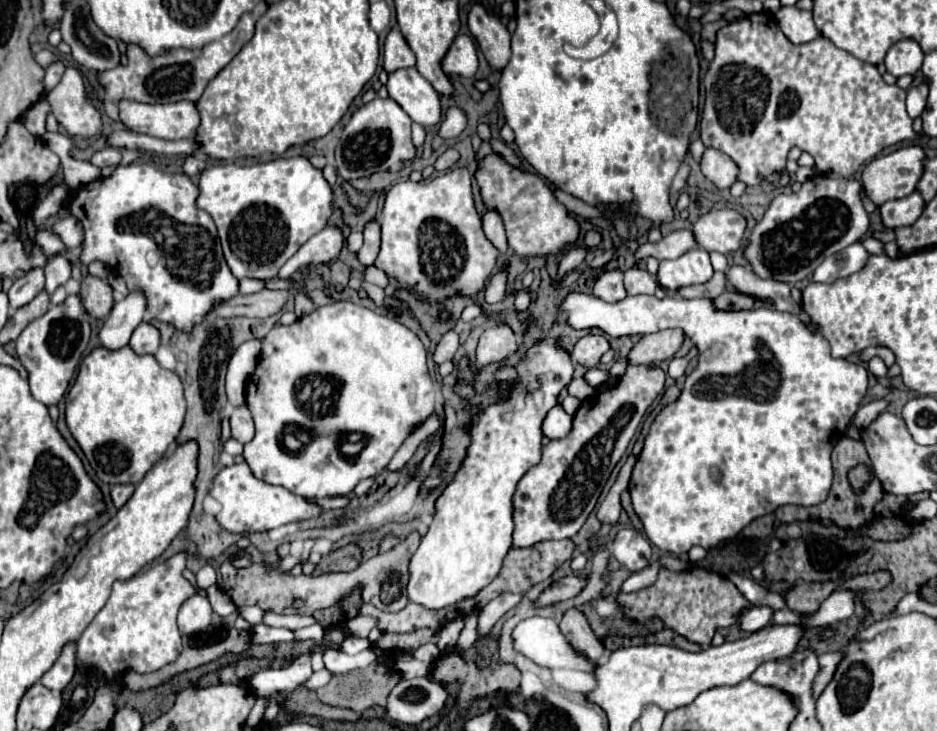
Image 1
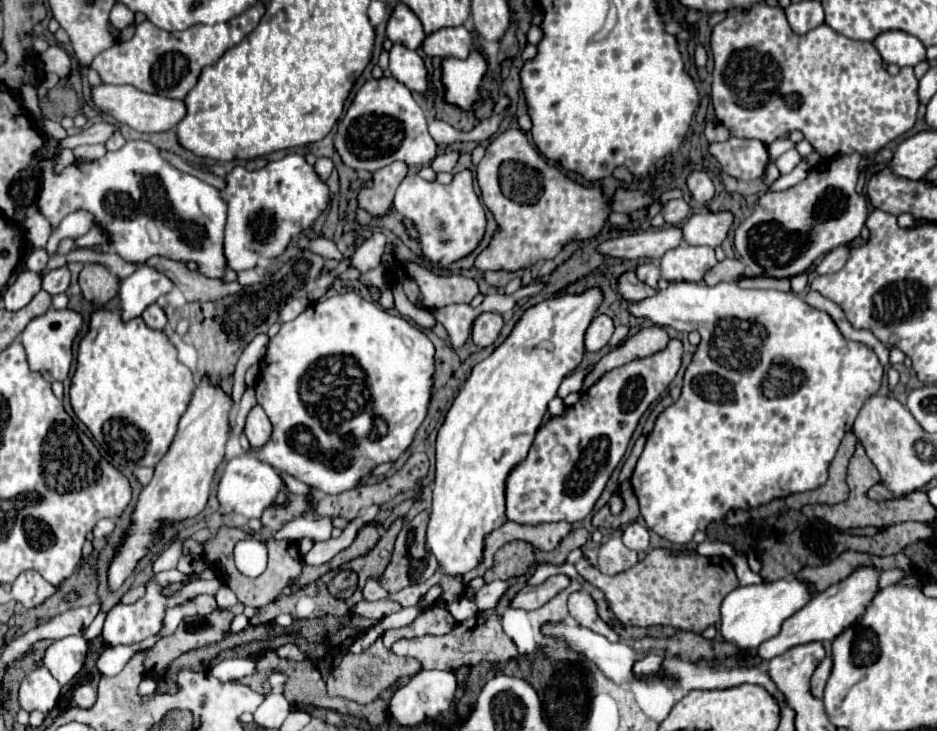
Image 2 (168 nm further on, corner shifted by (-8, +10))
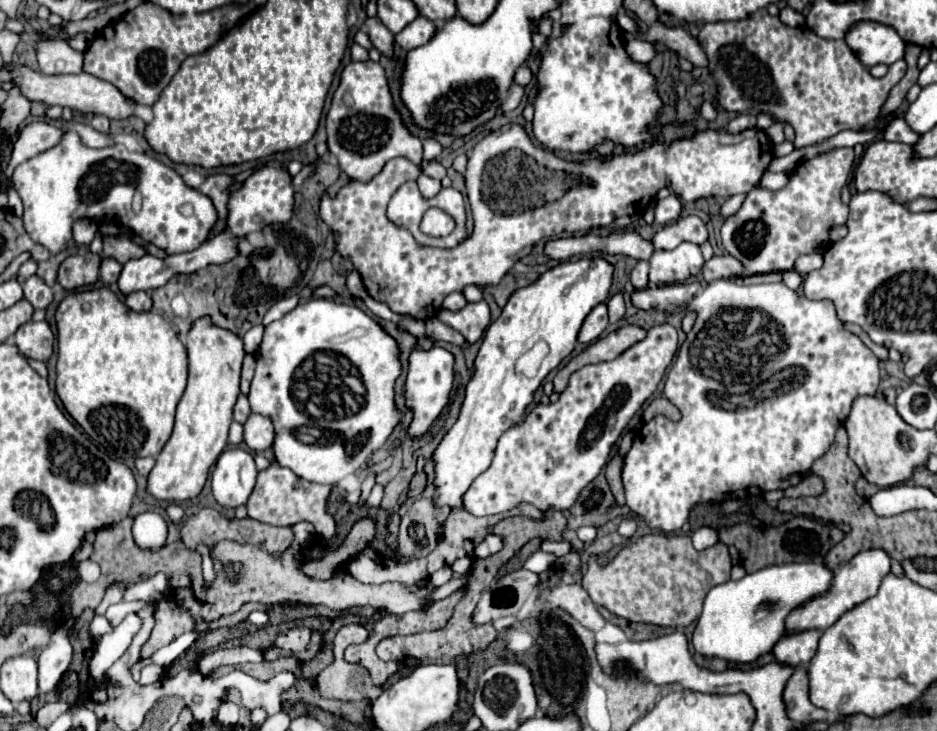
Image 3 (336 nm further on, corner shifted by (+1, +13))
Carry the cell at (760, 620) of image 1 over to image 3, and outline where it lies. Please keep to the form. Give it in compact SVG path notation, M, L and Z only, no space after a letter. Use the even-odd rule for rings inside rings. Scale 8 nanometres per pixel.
M792 562L792 564L780 564L780 566L768 566L754 574L746 574L740 580L728 580L724 584L714 586L704 600L704 610L696 622L696 628L692 632L692 646L694 652L698 652L704 658L722 658L728 662L738 664L752 664L762 654L768 654L774 644L786 634L786 618L792 610L800 608L802 604L810 602L816 596L824 596L832 588L834 572L824 562Z

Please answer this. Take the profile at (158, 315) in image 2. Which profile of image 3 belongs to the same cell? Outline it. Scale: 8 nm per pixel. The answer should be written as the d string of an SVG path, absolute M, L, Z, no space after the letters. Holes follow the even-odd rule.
M132 292L128 294L126 298L126 306L132 308L134 312L146 312L152 308L152 300L150 300L150 294L148 292Z

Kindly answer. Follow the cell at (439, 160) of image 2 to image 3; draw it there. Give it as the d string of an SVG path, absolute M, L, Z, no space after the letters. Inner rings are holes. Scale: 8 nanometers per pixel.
M426 162L424 164L424 174L430 176L430 178L436 178L436 180L442 180L446 176L446 168L440 164L440 162Z

